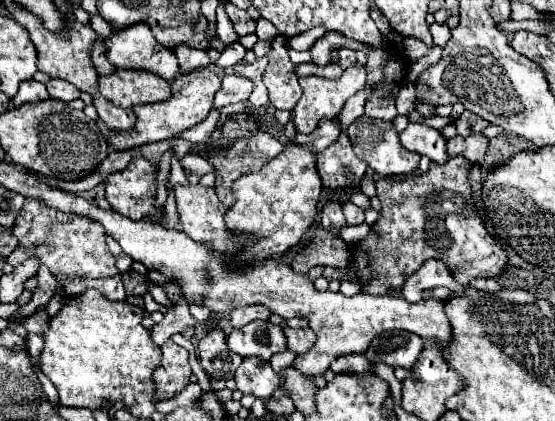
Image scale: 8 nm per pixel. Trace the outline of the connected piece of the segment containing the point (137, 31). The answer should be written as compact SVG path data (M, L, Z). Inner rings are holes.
M129 25L127 29L115 29L109 37L103 39L105 49L107 49L107 59L109 63L113 63L115 67L123 67L123 69L145 69L151 71L159 77L163 77L165 81L171 81L179 75L179 65L177 65L177 57L171 49L159 45L159 41L155 41L149 25Z

